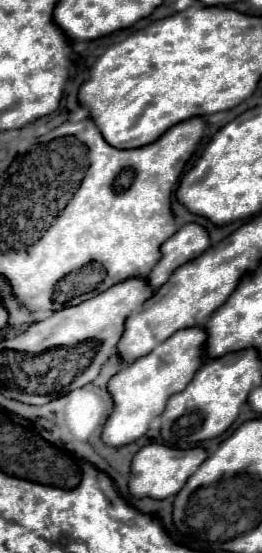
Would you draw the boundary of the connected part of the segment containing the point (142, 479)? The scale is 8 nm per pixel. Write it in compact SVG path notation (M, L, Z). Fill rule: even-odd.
M147 444L143 446L133 462L131 462L131 480L129 480L129 494L135 498L153 498L153 500L165 500L171 498L183 488L187 478L199 468L199 464L207 458L207 452L203 448L189 448L189 450L175 450L161 444Z

